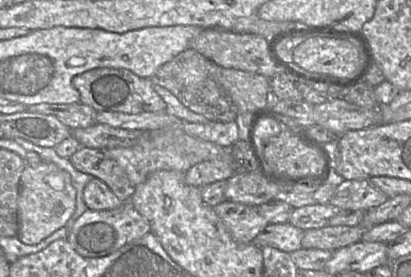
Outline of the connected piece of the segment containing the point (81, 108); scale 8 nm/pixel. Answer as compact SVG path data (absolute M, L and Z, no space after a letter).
M80 102L71 104L40 103L28 106L25 112L54 115L71 130L86 128L97 123L98 111Z

